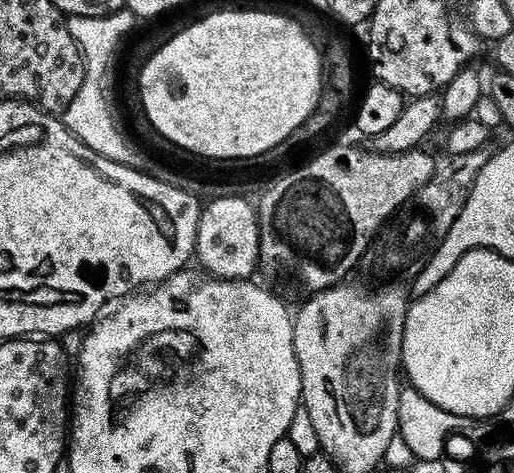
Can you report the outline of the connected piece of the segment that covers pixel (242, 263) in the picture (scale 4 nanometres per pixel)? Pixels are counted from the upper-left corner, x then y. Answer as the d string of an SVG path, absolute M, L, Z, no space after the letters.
M242 195L214 197L202 207L194 253L206 273L216 279L248 279L260 263L256 207Z

